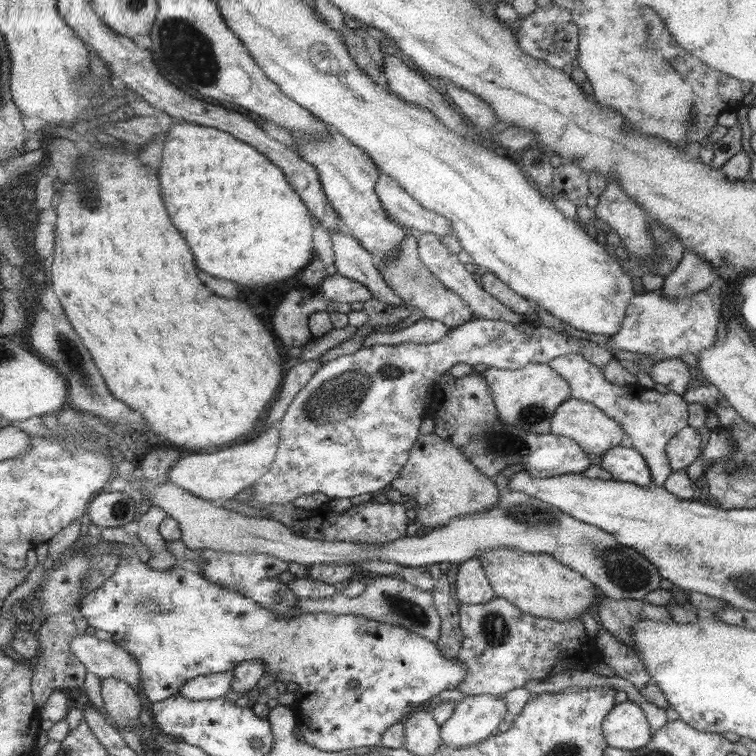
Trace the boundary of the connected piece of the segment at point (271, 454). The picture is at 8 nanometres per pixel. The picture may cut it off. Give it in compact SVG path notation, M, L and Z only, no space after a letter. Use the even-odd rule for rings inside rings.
M276 425L265 429L248 441L231 445L209 453L184 453L168 472L168 480L189 494L218 503L235 498L241 489L247 489L269 472L273 465L280 442L280 431Z

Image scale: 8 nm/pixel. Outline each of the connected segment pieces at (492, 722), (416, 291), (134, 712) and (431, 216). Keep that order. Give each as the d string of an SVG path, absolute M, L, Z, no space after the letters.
M490 694L464 696L456 703L453 714L439 727L441 742L455 750L485 741L493 730L497 730L497 722L503 720L503 714L505 714L505 706L502 698Z
M410 234L400 240L396 253L386 261L377 262L376 269L383 275L384 282L402 300L407 308L421 310L423 317L442 322L450 329L464 325L473 318L470 306L452 290L443 286L420 261L417 239Z
M107 678L101 680L101 695L109 718L118 724L118 729L134 731L132 724L137 720L141 702L134 690L125 682Z
M378 170L376 195L380 205L388 211L388 218L393 219L405 229L418 230L420 233L430 232L437 237L451 233L452 229L442 216L419 206L392 179Z

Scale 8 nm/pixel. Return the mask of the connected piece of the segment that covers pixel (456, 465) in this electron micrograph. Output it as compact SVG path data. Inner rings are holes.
M435 433L420 435L416 438L415 444L409 449L408 460L396 477L390 481L389 488L397 490L407 500L413 500L419 507L415 509L416 518L423 526L431 526L431 528L441 527L448 524L452 518L465 516L466 514L477 514L491 510L498 500L500 500L501 492L497 491L494 479L478 471L459 450L449 441L439 438Z

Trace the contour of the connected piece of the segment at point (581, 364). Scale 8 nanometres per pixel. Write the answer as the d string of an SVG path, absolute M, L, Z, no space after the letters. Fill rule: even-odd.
M579 352L564 354L549 361L547 366L556 371L565 382L568 383L568 396L581 399L604 411L609 418L615 419L621 430L631 438L631 447L638 451L651 471L652 483L655 486L663 487L668 480L672 469L668 463L667 444L681 429L687 427L687 404L681 395L668 392L667 396L659 394L655 389L646 389L636 383L627 386L615 386L604 379L602 369L593 366L588 359L584 359ZM659 406L659 414L657 414Z

